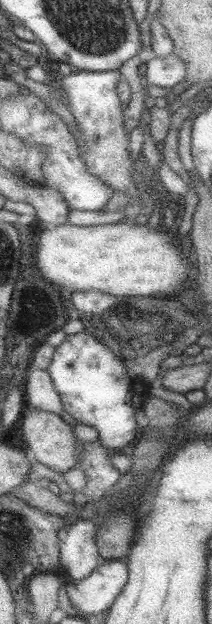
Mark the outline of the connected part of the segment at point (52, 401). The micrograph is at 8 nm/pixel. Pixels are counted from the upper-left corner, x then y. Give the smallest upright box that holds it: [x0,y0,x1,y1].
[25,365,65,414]

